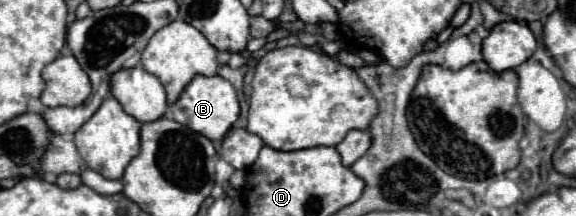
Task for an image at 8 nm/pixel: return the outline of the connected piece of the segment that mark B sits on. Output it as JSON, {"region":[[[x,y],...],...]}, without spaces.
{"region":[[[195,76],[171,106],[171,118],[189,126],[189,130],[205,134],[209,140],[221,140],[239,118],[239,100],[235,88],[221,76]]]}

